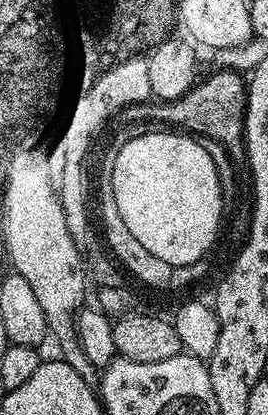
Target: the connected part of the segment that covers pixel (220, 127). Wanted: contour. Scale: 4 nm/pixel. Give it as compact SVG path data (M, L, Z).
M213 70L203 79L204 76L188 92L177 99L132 103L129 105L132 111L127 111L125 107L121 107L120 109L124 112L124 115L118 111L116 112L120 116L120 123L128 123L128 119L135 119L136 122L162 122L165 125L171 125L173 128L183 129L185 132L191 133L201 140L212 140L219 146L224 147L225 153L232 159L236 169L247 168L248 152L244 146L244 111L248 108L248 88L245 76L238 71Z

